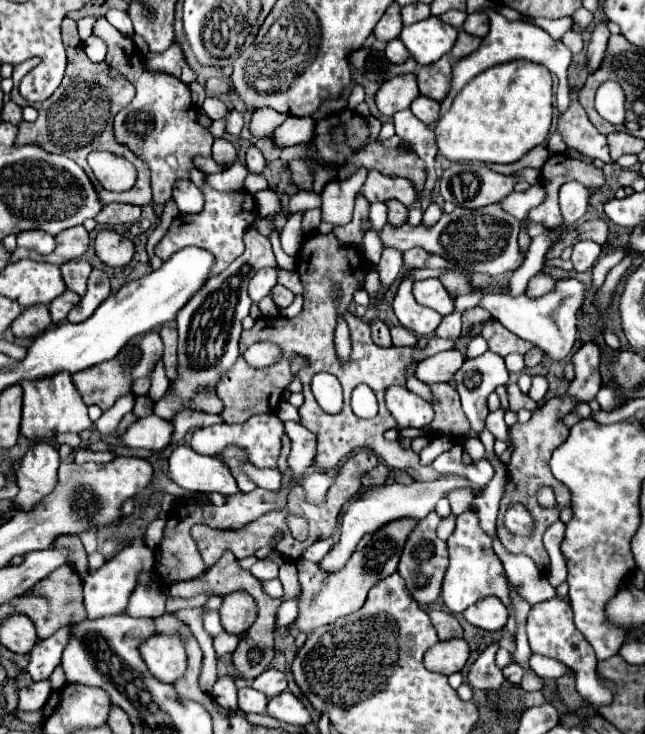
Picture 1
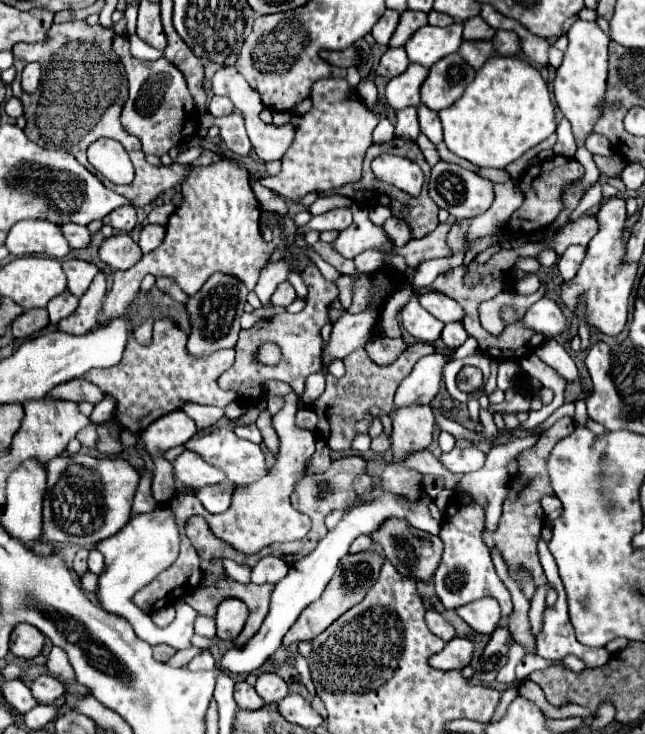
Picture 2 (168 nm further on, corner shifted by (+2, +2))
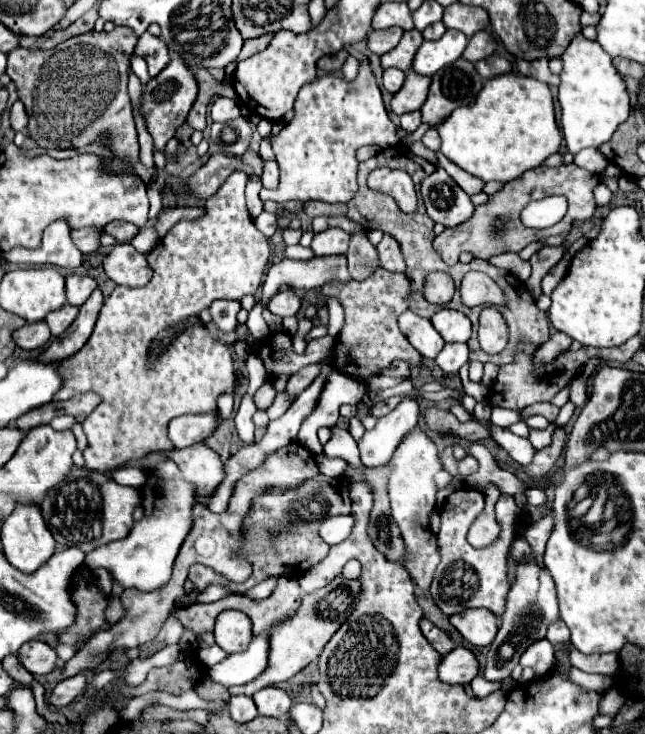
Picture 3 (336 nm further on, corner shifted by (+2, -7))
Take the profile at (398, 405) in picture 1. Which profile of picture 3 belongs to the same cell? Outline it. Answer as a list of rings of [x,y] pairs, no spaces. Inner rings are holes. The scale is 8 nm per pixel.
[[[419,427],[409,431],[407,437],[403,437],[403,441],[399,443],[399,447],[395,449],[395,453],[391,457],[391,475],[389,475],[391,511],[393,511],[393,519],[397,521],[397,525],[401,529],[405,547],[407,547],[405,567],[421,589],[429,589],[435,567],[439,563],[437,541],[429,527],[429,513],[435,507],[435,493],[437,493],[433,475],[441,469],[443,467],[441,467],[441,461],[437,455],[437,445]]]

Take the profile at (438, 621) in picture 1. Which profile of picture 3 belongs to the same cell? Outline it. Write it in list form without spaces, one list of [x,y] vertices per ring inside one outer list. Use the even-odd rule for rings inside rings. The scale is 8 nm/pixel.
[[[421,619],[421,631],[423,631],[423,635],[427,637],[427,641],[429,641],[441,655],[449,653],[449,651],[455,647],[453,641],[449,639],[449,635],[447,635],[443,629],[439,629],[437,625],[433,625],[429,619]]]

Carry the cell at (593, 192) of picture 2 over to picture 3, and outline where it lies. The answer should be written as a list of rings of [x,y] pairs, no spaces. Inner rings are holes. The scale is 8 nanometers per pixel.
[[[509,252],[493,256],[489,259],[489,262],[496,267],[509,271],[522,282],[526,282],[531,274],[529,261],[522,260],[517,253]]]

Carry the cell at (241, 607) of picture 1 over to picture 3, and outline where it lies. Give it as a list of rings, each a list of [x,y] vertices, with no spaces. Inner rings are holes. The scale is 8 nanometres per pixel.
[[[223,611],[215,623],[215,641],[225,653],[243,651],[253,639],[251,621],[241,611]]]

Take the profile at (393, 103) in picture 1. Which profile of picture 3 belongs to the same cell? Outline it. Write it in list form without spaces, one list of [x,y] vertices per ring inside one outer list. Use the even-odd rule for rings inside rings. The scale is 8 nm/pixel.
[[[407,71],[407,79],[403,87],[391,99],[391,111],[395,115],[403,115],[421,109],[423,101],[427,99],[429,85],[431,85],[429,77],[419,77],[419,73],[415,71]]]

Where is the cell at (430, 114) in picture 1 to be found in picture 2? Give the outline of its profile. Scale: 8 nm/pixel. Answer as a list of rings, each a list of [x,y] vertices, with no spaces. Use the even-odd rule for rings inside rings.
[[[419,106],[417,112],[419,112],[421,132],[423,132],[433,144],[439,144],[439,142],[443,140],[443,134],[441,134],[441,120],[439,120],[437,112],[429,110],[427,106]]]

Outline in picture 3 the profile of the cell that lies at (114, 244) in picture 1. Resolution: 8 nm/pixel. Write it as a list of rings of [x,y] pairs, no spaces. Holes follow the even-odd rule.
[[[117,243],[103,259],[103,269],[109,279],[127,287],[143,287],[153,275],[145,255],[131,243]]]

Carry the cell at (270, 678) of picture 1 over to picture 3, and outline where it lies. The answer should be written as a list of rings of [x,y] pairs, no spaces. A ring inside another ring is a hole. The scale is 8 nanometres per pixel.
[[[265,687],[253,695],[253,701],[259,709],[259,715],[267,717],[285,717],[293,701],[281,687]]]

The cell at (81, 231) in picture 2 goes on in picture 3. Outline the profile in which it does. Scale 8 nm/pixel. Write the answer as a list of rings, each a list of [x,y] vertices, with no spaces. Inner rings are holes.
[[[77,229],[77,231],[71,231],[71,239],[83,255],[89,255],[99,249],[99,233],[101,231],[97,229]]]

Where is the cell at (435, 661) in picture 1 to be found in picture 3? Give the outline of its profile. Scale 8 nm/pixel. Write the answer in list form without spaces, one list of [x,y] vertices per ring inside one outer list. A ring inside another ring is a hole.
[[[455,647],[451,653],[443,655],[439,663],[439,679],[445,683],[467,685],[477,673],[479,673],[477,657],[465,647]]]

